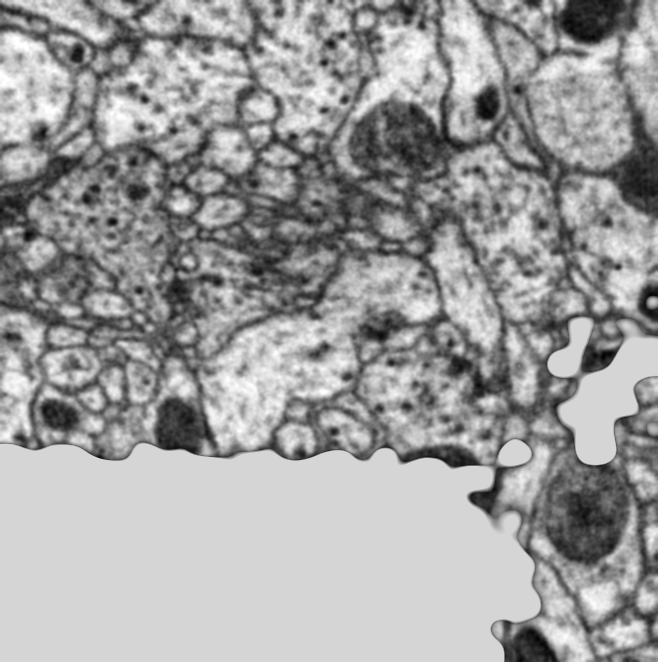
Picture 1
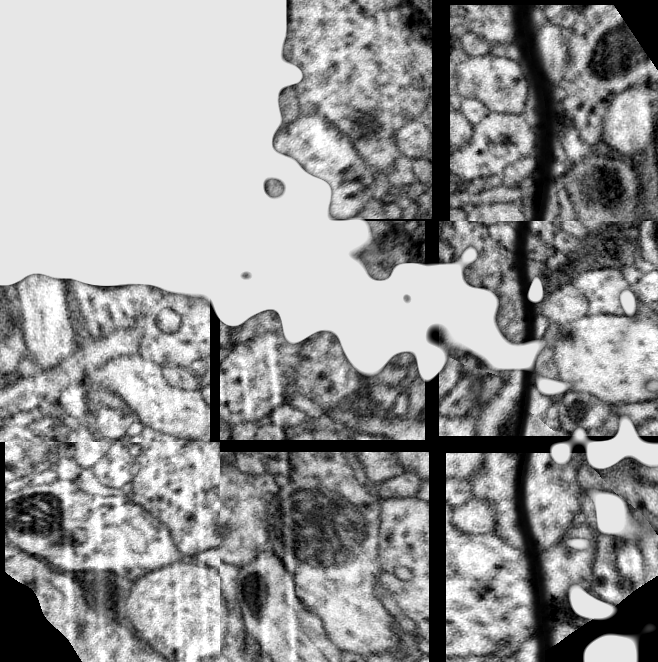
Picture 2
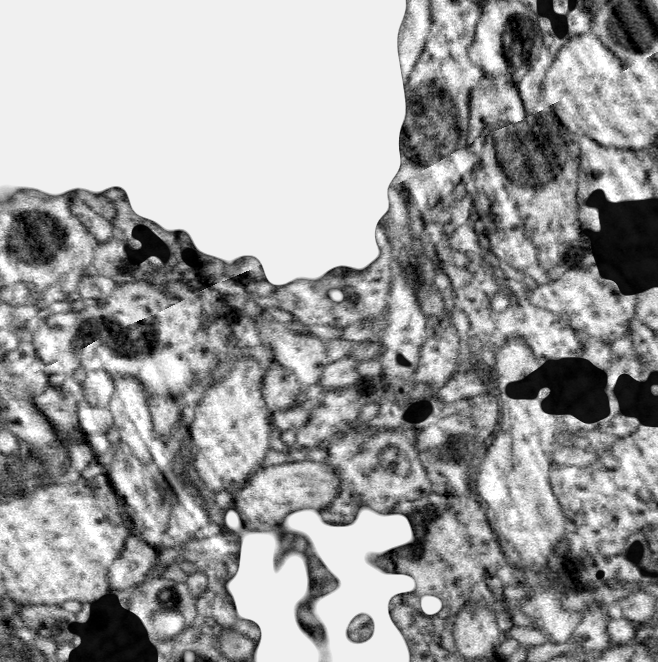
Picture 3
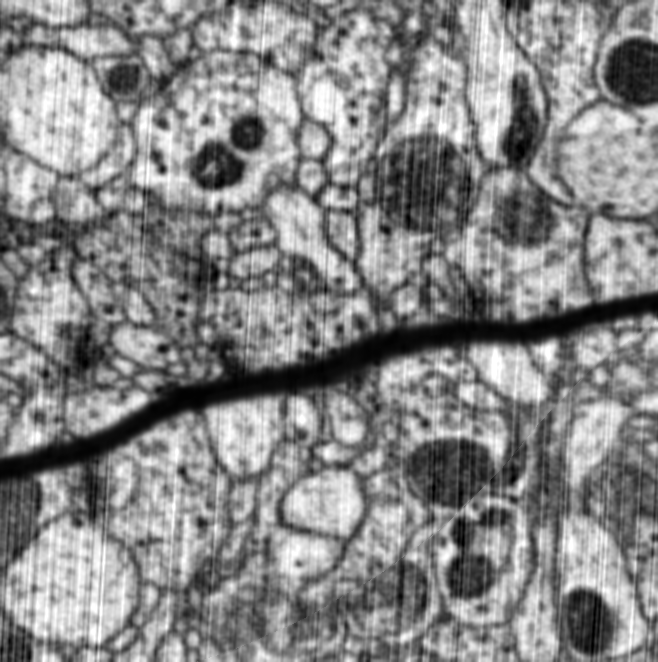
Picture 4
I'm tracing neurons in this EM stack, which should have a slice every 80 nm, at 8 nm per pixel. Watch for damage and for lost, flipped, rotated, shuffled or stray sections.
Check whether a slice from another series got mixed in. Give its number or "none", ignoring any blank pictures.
none

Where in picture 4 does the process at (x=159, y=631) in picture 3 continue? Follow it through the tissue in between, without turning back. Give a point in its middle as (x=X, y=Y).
(x=173, y=654)

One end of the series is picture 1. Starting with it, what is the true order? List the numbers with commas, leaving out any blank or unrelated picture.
1, 2, 4, 3

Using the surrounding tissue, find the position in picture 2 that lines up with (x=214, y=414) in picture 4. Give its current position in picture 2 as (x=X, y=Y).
(x=342, y=141)

